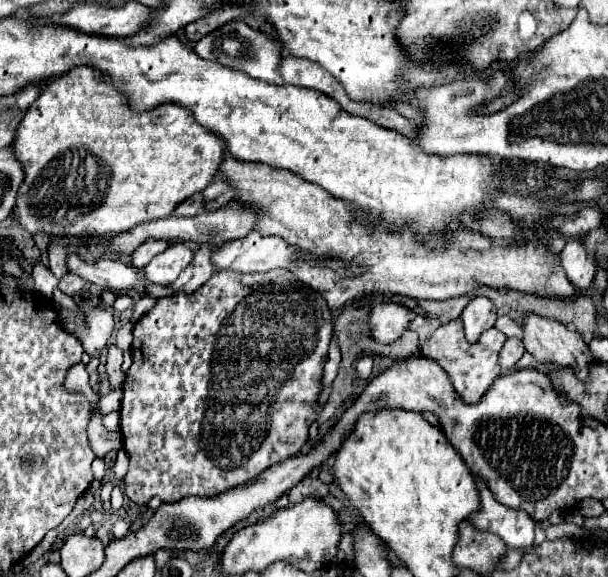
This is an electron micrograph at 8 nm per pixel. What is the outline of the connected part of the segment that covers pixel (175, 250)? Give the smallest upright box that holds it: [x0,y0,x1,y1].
[143,243,193,287]

